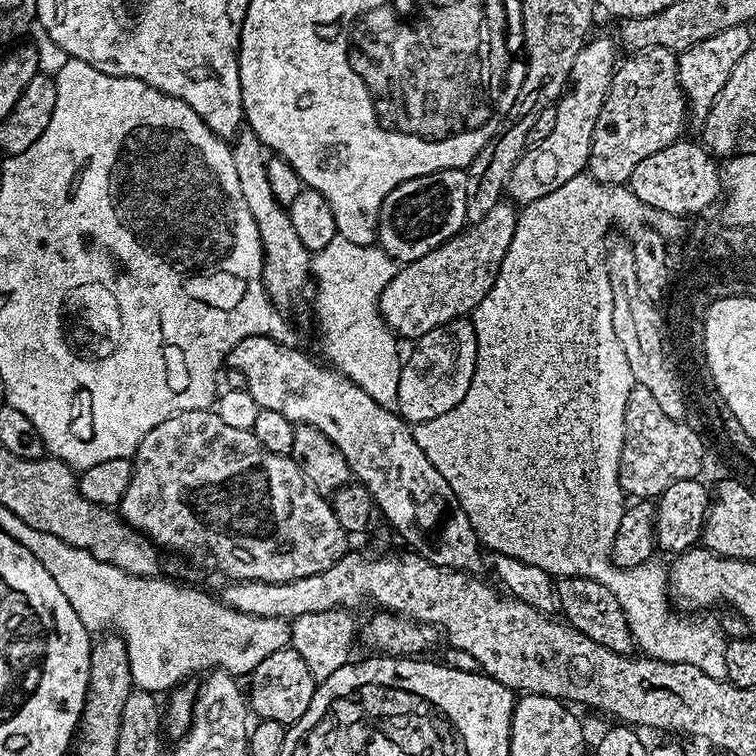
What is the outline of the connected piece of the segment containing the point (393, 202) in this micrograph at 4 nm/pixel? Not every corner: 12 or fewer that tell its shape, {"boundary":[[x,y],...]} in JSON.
{"boundary":[[463,168],[402,182],[376,244],[401,265],[466,224]]}

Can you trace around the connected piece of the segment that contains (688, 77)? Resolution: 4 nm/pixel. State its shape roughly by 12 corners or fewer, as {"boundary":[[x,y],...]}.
{"boundary":[[747,24],[677,55],[691,123],[704,123],[754,47]]}

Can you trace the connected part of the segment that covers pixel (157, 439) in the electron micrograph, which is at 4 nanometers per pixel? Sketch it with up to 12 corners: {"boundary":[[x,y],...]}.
{"boundary":[[215,410],[158,422],[122,519],[229,581],[349,537],[291,456]]}

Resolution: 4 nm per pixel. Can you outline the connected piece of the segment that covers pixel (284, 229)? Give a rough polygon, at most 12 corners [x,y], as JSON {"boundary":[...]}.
{"boundary":[[251,130],[230,144],[258,226],[264,285],[285,306],[310,284],[310,253],[270,191],[270,156]]}

